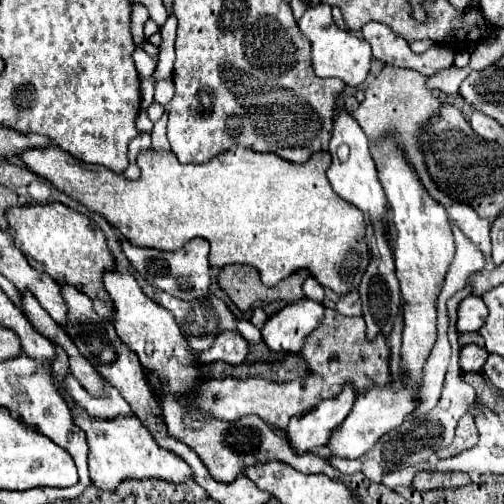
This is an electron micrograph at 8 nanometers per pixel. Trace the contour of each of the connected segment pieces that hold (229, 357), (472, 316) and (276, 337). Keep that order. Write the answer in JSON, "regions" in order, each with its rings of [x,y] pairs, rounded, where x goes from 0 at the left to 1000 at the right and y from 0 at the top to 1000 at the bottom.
{"regions":[[[[442,659],[431,667],[423,690],[415,698],[399,698],[395,714],[403,722],[415,718],[454,718],[454,722],[478,722],[494,702],[494,679],[474,659]]],[[[931,587],[911,603],[911,635],[907,655],[911,659],[946,659],[970,627],[970,615],[954,587]]],[[[597,591],[534,629],[518,653],[522,677],[540,696],[591,702],[605,671],[637,643],[641,623],[641,603]]]]}

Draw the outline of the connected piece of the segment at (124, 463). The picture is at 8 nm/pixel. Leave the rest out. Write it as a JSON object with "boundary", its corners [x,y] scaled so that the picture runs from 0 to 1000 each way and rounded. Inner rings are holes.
{"boundary":[[[109,683],[109,714],[97,722],[97,734],[101,734],[105,758],[121,774],[125,794],[141,810],[145,837],[173,861],[177,937],[181,937],[181,956],[192,968],[228,972],[240,960],[240,952],[248,952],[248,948],[319,948],[319,952],[331,952],[343,960],[359,960],[371,948],[379,948],[379,933],[375,933],[371,917],[359,905],[312,885],[300,857],[284,845],[284,837],[268,821],[248,821],[248,825],[240,821],[224,833],[196,833],[196,829],[177,825],[165,810],[157,810],[145,798],[145,790],[129,778],[125,754],[137,746],[137,718],[133,718],[129,694],[117,690],[113,683]]]}

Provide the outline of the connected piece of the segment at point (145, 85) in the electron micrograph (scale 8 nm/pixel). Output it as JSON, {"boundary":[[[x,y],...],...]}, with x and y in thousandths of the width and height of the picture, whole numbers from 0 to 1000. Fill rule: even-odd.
{"boundary":[[[296,151],[296,155],[284,155],[278,159],[278,190],[280,190],[280,214],[292,216],[304,206],[304,179],[308,179],[308,155]]]}

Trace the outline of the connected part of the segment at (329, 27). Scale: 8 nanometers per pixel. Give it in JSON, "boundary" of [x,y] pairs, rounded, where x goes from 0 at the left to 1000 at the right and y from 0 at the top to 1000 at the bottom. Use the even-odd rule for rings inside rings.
{"boundary":[[[633,8],[625,16],[605,20],[605,28],[593,40],[593,60],[605,67],[605,75],[621,87],[621,135],[633,155],[673,155],[688,171],[716,171],[732,147],[736,135],[736,91],[708,75],[704,67],[677,60],[661,36],[657,36],[657,12]]]}

